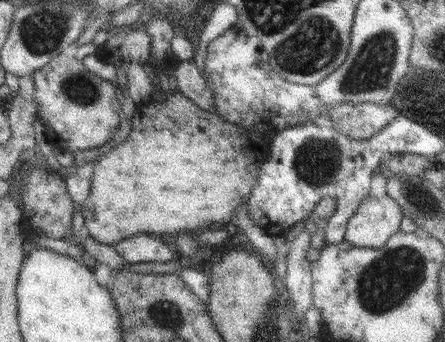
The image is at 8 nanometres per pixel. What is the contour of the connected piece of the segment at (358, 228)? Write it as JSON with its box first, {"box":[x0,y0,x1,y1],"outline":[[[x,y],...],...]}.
{"box":[343,195,403,248],"outline":[[[368,195],[347,220],[343,240],[358,248],[380,248],[399,231],[403,217],[401,206],[392,197]]]}

